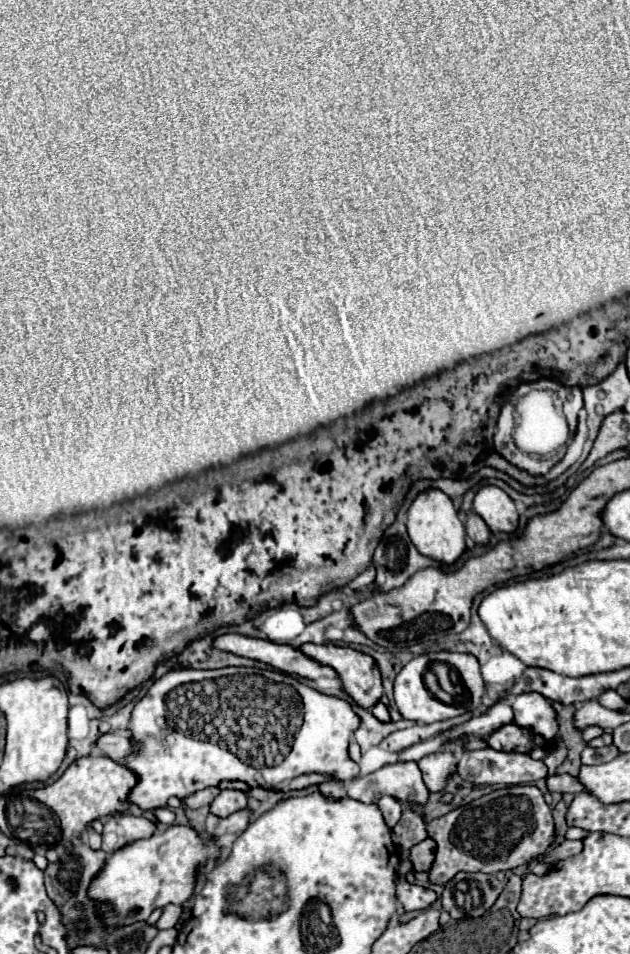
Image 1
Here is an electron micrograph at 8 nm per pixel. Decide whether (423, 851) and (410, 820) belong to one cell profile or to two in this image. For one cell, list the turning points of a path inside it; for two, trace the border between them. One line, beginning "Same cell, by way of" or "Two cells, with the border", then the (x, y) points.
Two cells, with the border (413, 871), (413, 866), (411, 860), (409, 859), (410, 850), (416, 844), (418, 844), (418, 842), (422, 842), (422, 840), (425, 840), (428, 837)

